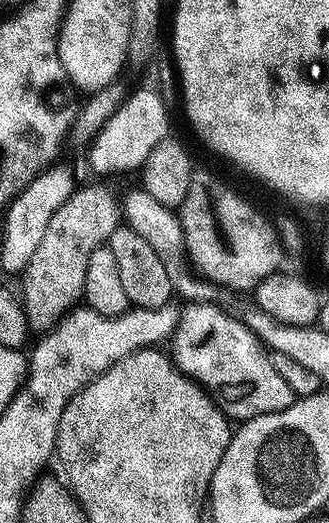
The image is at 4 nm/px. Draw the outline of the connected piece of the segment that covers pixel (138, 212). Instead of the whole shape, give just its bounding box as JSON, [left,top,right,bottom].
[123,187,222,303]

